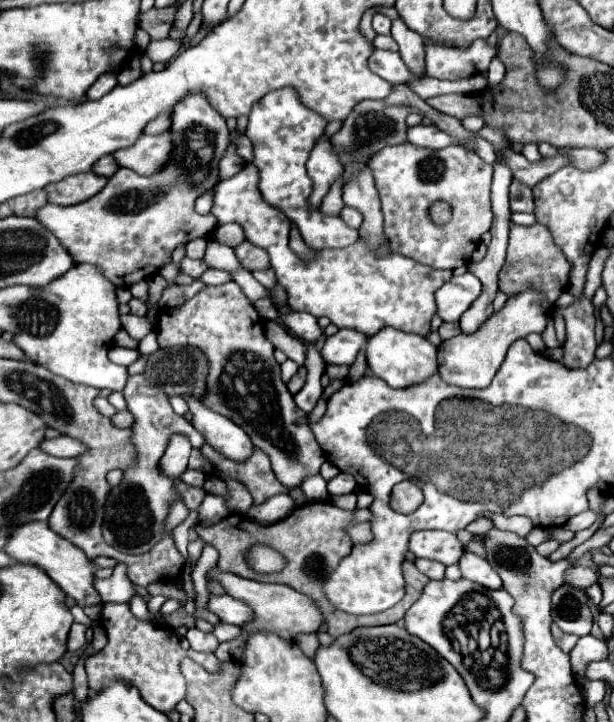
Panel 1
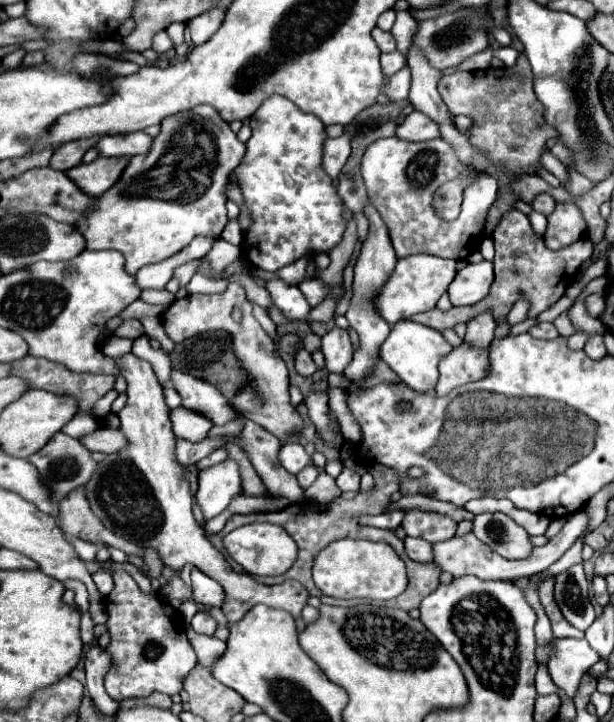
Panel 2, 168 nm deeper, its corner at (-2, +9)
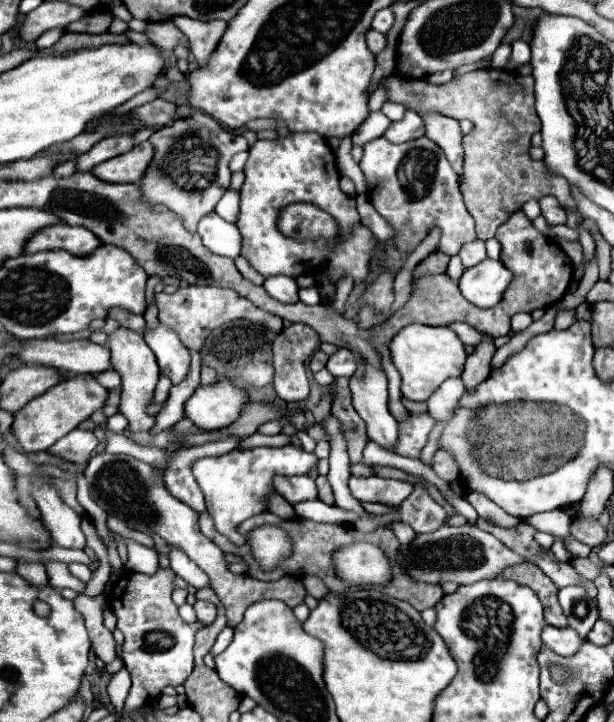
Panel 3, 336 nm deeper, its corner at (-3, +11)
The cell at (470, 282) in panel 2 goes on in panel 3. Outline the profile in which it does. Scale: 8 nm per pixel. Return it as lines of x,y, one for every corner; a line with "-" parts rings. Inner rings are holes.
484,259
482,263
464,271
458,287
464,297
474,297
468,301
476,307
492,307
502,299
502,293
506,285
510,285
510,281
512,273
508,273
508,269
504,269
500,261

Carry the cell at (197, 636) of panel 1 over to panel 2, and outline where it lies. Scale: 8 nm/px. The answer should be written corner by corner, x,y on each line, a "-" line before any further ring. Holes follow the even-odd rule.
199,611
193,619
191,619
191,625
193,625
193,631
197,633
203,633
203,635
213,635
215,629
217,629
217,621
205,613
205,611

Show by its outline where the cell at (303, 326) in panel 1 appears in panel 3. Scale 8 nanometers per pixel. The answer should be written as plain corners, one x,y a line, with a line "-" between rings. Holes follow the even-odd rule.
272,275
266,277
264,281
264,289
270,297
282,301
282,303
298,303
298,285
292,277
284,277
284,275

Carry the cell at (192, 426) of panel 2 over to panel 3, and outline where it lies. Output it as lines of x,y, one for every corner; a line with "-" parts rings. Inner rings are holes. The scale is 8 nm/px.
218,381
210,387
198,387
186,401
184,417
198,429
222,429
230,425
246,407
248,397
242,389
236,389
230,381

